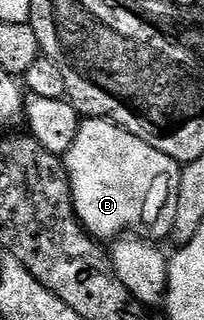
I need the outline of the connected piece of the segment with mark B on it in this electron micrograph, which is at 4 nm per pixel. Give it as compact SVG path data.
M86 117L79 122L76 141L72 149L66 151L64 162L78 219L95 239L113 241L133 233L151 241L162 241L165 235L167 238L173 232L182 167L172 157L160 153L160 149L148 145L148 141L136 137L111 119Z

